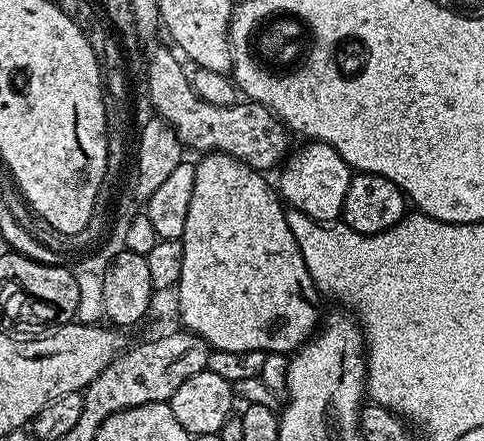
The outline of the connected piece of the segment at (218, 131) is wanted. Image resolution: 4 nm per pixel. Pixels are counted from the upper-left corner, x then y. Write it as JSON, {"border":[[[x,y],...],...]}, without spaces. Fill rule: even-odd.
{"border":[[[166,46],[155,47],[145,62],[145,90],[149,93],[150,104],[157,109],[154,111],[177,133],[182,147],[230,154],[251,169],[262,172],[269,172],[272,166],[280,167],[291,150],[289,127],[272,110],[260,106],[258,102],[235,106],[204,102],[193,91],[190,75],[187,70],[185,74],[181,67],[182,59]]]}

